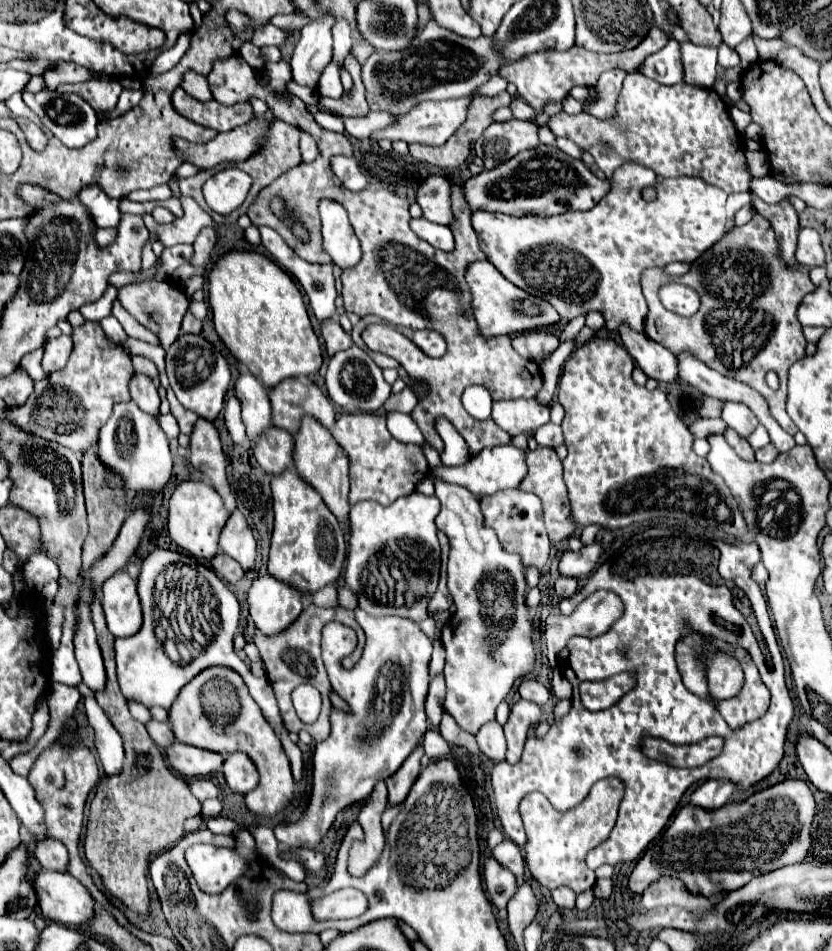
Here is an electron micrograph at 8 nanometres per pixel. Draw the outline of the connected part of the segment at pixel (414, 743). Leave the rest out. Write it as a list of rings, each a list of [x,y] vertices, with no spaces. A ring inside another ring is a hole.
[[[361,608],[355,610],[357,622],[365,632],[365,648],[363,656],[351,670],[345,670],[343,666],[325,666],[329,680],[333,684],[333,690],[349,702],[353,714],[343,714],[341,710],[333,710],[331,714],[331,734],[327,740],[315,744],[313,754],[313,792],[309,800],[309,808],[305,816],[296,822],[277,824],[275,826],[275,838],[283,846],[309,846],[321,842],[321,838],[327,834],[329,826],[333,824],[339,810],[345,806],[365,800],[373,786],[379,780],[387,780],[393,772],[399,770],[399,766],[405,762],[405,758],[423,742],[423,734],[427,730],[427,716],[425,716],[425,696],[429,686],[429,660],[431,660],[431,640],[421,632],[419,624],[413,624],[407,618],[395,618],[395,616],[369,616],[367,612],[361,612]]]

